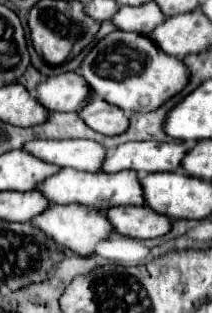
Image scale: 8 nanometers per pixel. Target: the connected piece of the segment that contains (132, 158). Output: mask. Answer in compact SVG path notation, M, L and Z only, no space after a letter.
M129 141L107 153L101 171L117 173L133 169L139 173L177 171L181 155L185 155L183 143L157 143L157 141Z

